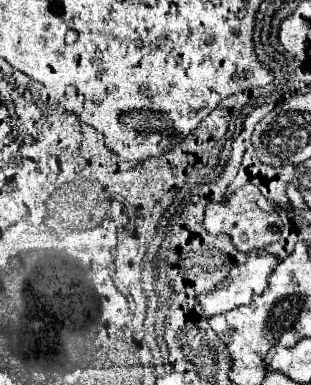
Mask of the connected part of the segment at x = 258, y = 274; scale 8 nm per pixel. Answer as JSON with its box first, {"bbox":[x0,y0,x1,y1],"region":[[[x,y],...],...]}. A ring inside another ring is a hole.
{"bbox":[200,253,282,317],"region":[[[270,253],[250,255],[240,267],[234,267],[230,275],[216,287],[214,293],[202,295],[200,305],[208,317],[226,313],[236,305],[252,303],[252,295],[260,295],[268,289],[268,279],[282,259]]]}

